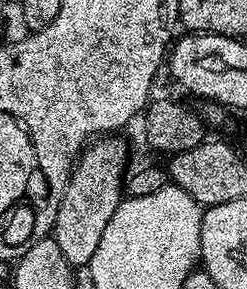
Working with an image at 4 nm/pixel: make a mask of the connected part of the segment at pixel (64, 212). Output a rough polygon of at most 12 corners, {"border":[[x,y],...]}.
{"border":[[128,144],[85,147],[54,208],[66,262],[92,261],[126,184]]}

